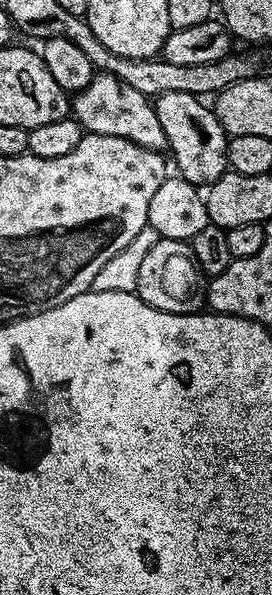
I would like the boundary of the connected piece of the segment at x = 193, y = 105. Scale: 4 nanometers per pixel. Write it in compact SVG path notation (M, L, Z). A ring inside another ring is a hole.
M185 91L160 93L154 98L155 114L171 153L175 156L178 176L196 187L210 187L228 168L227 143L229 135L221 127L219 117L210 104L202 105L200 98Z

